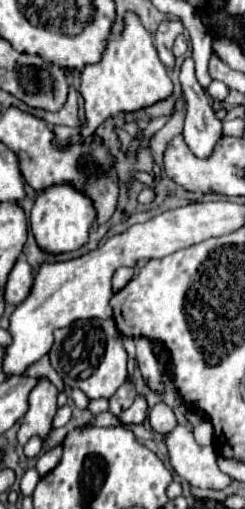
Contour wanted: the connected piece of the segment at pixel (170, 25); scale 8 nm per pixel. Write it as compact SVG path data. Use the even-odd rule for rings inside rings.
M163 20L157 28L157 32L153 34L155 38L155 48L159 52L159 58L161 62L167 66L167 68L173 68L175 64L175 56L171 52L171 46L175 42L175 38L183 32L183 22L181 20Z

